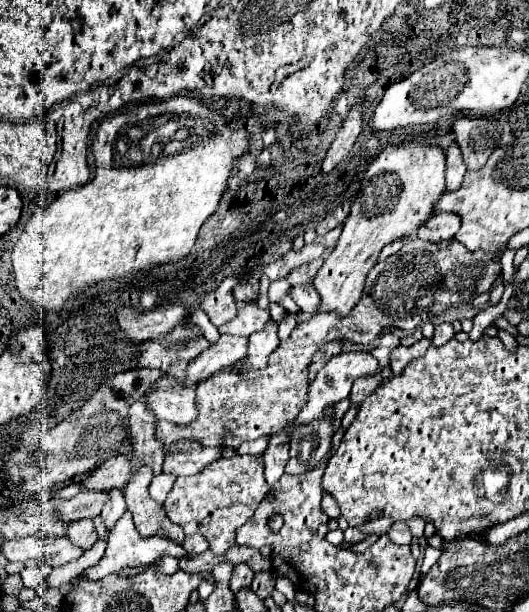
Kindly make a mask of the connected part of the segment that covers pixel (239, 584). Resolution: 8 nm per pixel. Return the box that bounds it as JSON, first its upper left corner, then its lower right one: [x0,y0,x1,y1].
[231,563,255,593]

